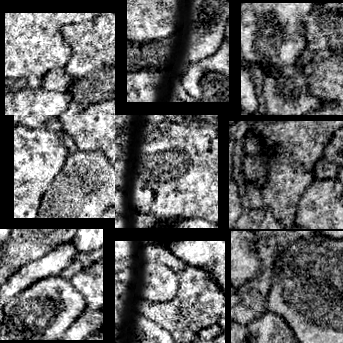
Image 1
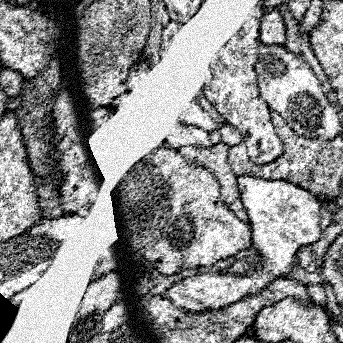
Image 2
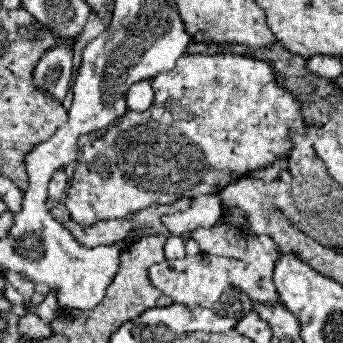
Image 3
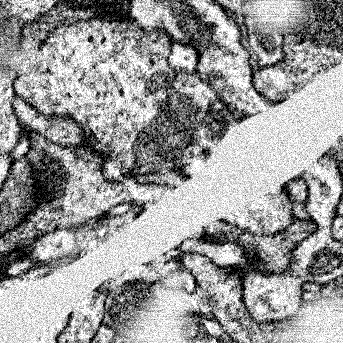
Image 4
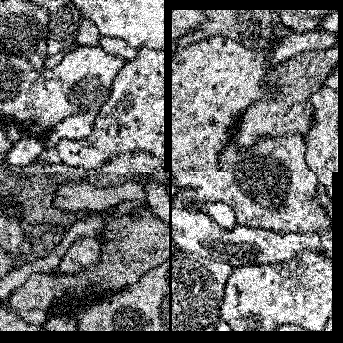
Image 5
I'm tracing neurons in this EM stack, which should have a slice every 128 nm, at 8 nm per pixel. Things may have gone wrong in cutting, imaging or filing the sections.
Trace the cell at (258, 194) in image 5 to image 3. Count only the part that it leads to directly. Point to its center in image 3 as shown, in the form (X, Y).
(231, 237)

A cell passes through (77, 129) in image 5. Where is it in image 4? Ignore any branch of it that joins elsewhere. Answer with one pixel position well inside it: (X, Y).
(296, 188)

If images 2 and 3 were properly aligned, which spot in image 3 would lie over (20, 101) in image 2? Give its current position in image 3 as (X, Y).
(288, 71)

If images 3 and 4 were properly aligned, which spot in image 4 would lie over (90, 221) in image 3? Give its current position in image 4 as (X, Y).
(262, 239)

